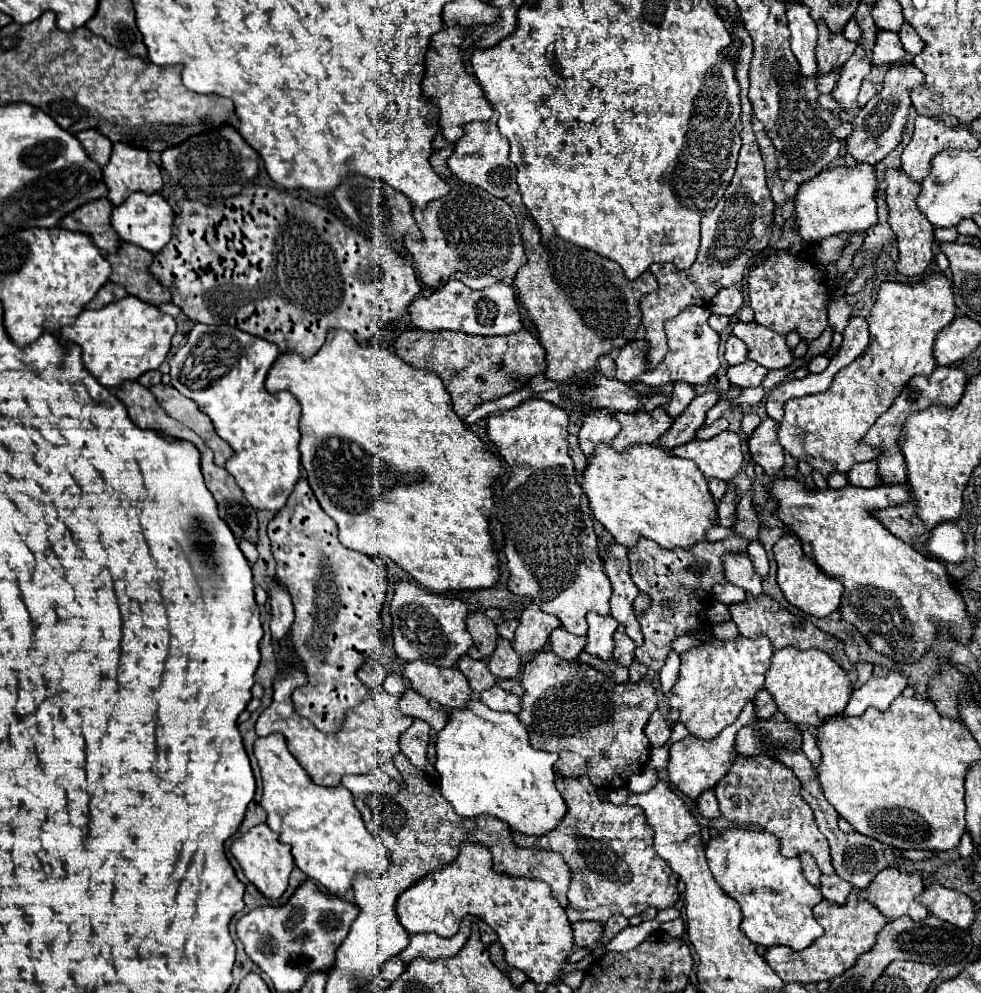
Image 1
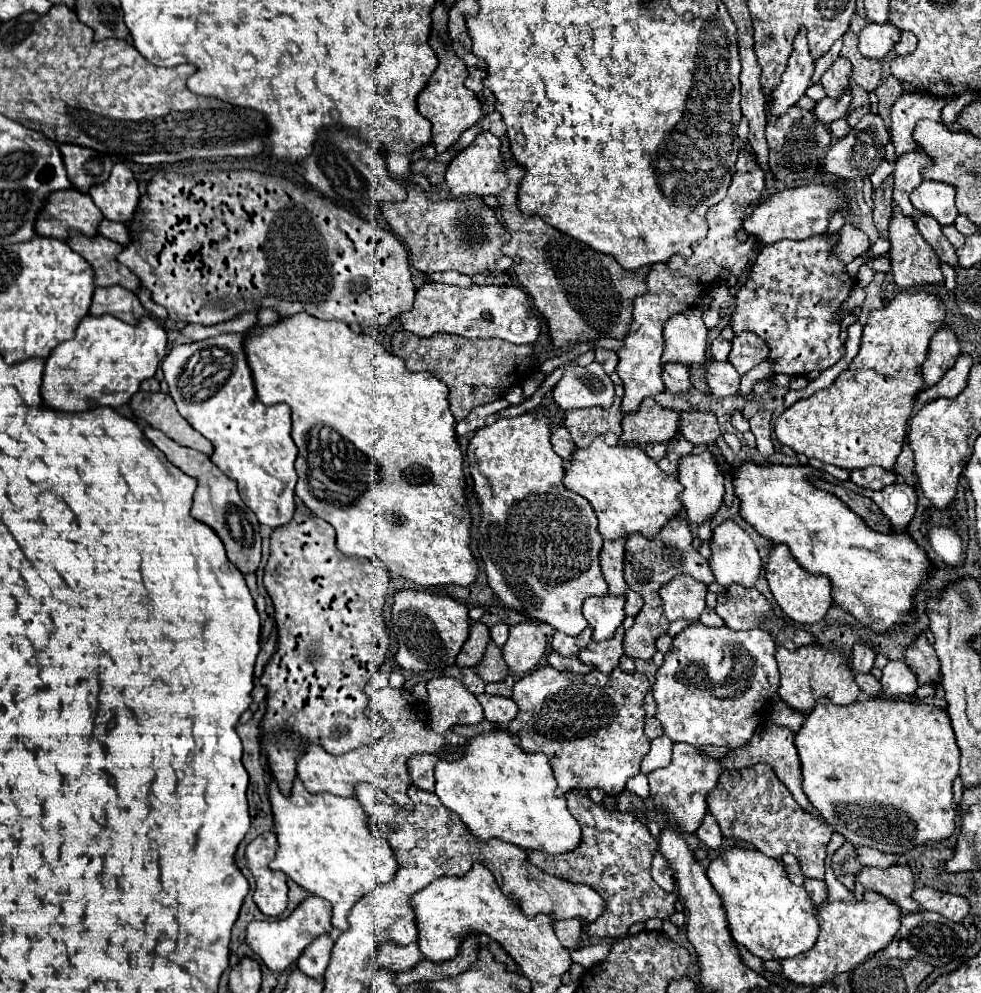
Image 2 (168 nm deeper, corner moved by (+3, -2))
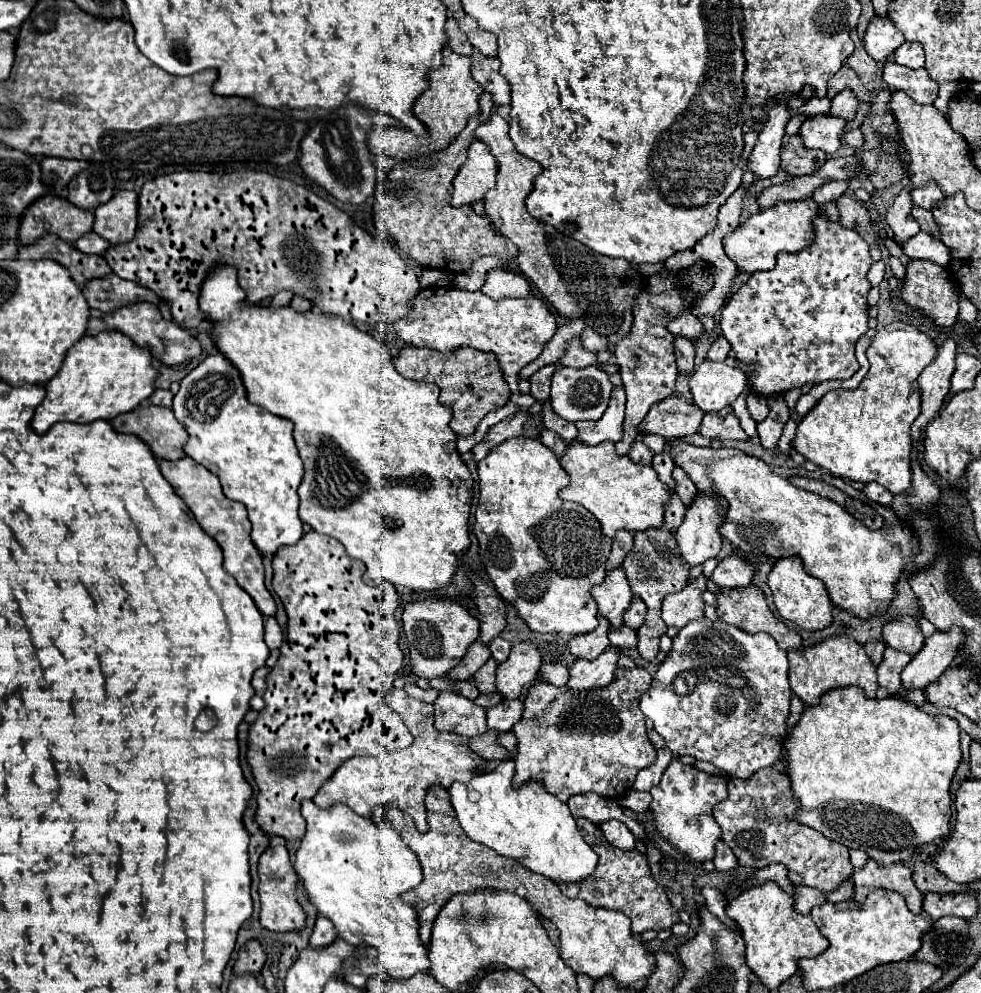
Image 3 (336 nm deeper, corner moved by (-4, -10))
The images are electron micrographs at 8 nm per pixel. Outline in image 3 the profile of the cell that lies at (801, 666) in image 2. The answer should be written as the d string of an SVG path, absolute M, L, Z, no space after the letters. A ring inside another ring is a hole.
M846 634L830 636L810 648L790 650L788 660L790 660L790 688L806 706L818 704L818 698L824 694L824 690L856 686L856 684L866 692L868 698L876 698L878 690L876 666L868 658L864 646L858 644L852 636Z

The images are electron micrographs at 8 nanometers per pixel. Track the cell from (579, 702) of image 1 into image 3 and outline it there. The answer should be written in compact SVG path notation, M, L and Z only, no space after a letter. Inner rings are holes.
M630 668L630 670L616 670L616 678L608 684L608 686L604 686L604 690L590 690L590 692L578 692L578 694L574 694L574 690L570 690L570 688L566 688L566 686L552 686L552 684L548 684L548 682L538 682L538 684L534 684L534 686L530 686L530 690L528 690L528 694L526 694L526 698L524 698L524 712L522 712L522 718L520 718L520 722L518 724L514 724L514 734L516 734L516 738L518 738L518 750L516 750L516 756L514 756L514 762L516 762L516 774L514 774L514 782L512 782L512 788L520 788L520 786L524 786L526 782L532 782L532 780L538 780L550 794L554 794L558 800L562 800L562 802L568 802L568 798L570 796L576 796L576 794L584 794L584 792L596 792L596 794L600 794L600 796L606 796L606 798L622 798L622 796L626 796L626 792L630 790L630 786L634 784L634 778L636 778L636 774L642 770L642 768L646 768L646 766L650 766L652 762L654 762L654 758L656 758L656 750L654 750L654 746L650 744L650 740L648 740L648 736L646 736L646 728L644 728L644 714L640 712L640 708L638 708L638 702L640 702L640 696L650 688L650 682L652 682L652 676L644 670L644 668Z

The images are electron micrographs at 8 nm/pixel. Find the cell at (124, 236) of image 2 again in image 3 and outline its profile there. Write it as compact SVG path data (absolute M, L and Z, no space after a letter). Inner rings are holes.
M88 232L86 236L78 238L72 246L74 246L76 250L84 252L84 254L102 254L110 244L108 244L104 238L98 238L98 234Z

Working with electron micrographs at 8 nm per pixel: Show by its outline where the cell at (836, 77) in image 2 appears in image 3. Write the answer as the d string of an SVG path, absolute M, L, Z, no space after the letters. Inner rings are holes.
M842 90L834 96L832 100L832 116L844 118L846 122L852 122L856 118L856 110L858 110L858 98L854 96L852 90Z

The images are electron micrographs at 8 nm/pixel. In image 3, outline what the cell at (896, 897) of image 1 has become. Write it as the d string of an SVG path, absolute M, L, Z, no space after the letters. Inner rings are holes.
M868 858L868 862L862 868L854 870L852 882L854 882L854 900L858 904L862 904L872 890L886 888L886 890L900 892L906 898L906 904L914 914L922 912L924 894L914 886L912 870L906 868L904 864L878 866L876 860Z

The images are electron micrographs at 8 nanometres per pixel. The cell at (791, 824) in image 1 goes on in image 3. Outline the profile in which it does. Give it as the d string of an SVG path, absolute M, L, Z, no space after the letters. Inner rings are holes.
M776 768L758 770L748 780L730 778L728 798L714 806L714 820L722 828L722 840L732 848L740 866L764 868L780 862L788 868L788 878L794 886L812 886L820 892L830 892L854 872L848 848L790 818L794 814L794 800L790 800L788 784L786 774Z

